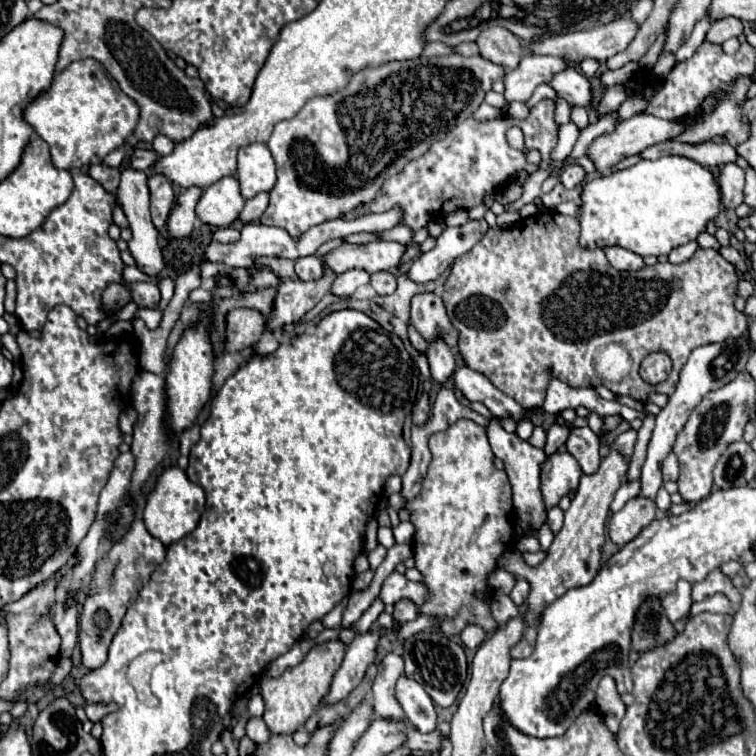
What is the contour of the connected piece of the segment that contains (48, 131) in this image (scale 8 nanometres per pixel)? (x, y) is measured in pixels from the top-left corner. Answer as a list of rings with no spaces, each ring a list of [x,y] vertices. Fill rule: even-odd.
[[[81,59],[53,77],[51,87],[25,107],[23,119],[49,145],[51,163],[57,169],[81,169],[101,163],[113,149],[125,143],[139,121],[139,107],[111,83],[101,63]]]

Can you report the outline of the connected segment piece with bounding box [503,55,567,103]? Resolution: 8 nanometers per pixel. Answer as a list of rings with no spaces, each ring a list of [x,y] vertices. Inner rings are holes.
[[[555,55],[523,57],[519,67],[507,71],[503,79],[505,99],[525,103],[531,97],[533,89],[539,83],[549,83],[551,73],[559,73],[559,69],[567,69],[567,61],[563,57],[555,57]]]

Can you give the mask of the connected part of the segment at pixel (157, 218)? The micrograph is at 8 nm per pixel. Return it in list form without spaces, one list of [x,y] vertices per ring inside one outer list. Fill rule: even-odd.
[[[159,173],[149,175],[149,191],[151,191],[151,219],[157,229],[163,229],[169,217],[169,211],[175,201],[175,193],[167,177]]]

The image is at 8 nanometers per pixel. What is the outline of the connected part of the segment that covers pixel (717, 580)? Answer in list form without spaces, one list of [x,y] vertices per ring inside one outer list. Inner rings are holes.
[[[721,569],[711,571],[705,581],[693,585],[693,601],[703,601],[703,599],[707,599],[707,597],[711,597],[715,593],[723,593],[731,603],[741,601],[739,591],[733,587],[731,579]]]

